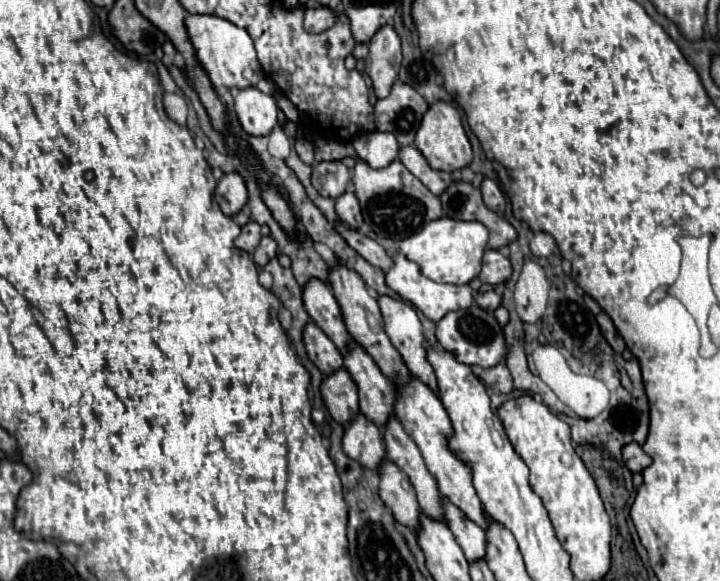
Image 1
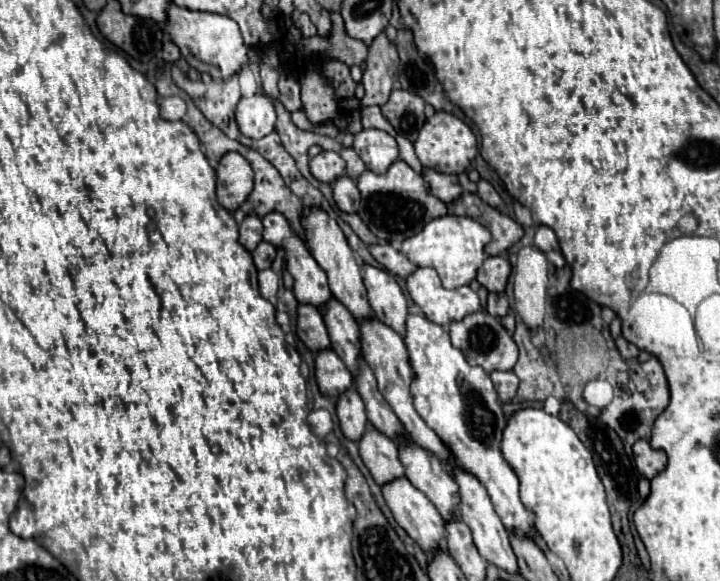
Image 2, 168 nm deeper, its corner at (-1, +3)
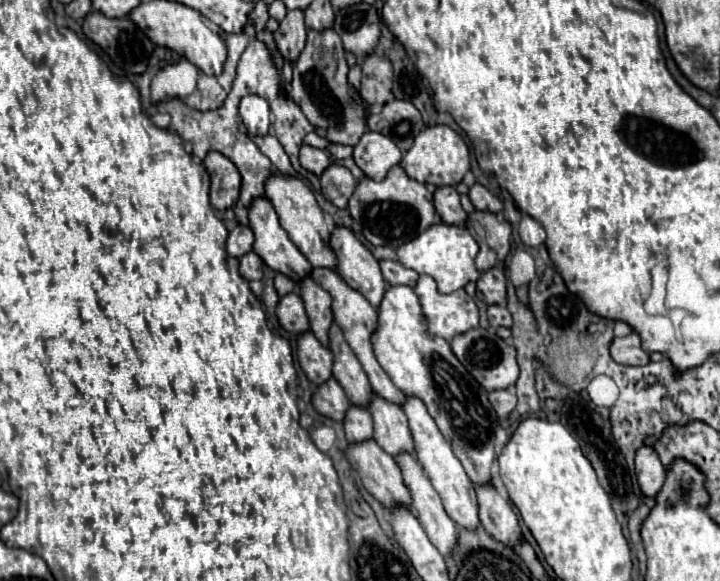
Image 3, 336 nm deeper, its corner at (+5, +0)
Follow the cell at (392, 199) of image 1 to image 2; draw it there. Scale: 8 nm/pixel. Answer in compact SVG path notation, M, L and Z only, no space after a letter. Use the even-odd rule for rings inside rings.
M400 159L392 163L388 173L384 175L376 175L366 169L358 179L358 189L362 193L358 215L366 225L370 225L368 229L380 241L404 241L406 237L420 233L424 225L434 217L442 217L448 213L448 207L430 193L426 181Z

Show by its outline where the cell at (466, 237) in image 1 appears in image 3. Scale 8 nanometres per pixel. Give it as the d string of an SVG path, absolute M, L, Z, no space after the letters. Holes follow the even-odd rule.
M434 224L434 226L426 228L418 238L414 238L398 248L400 264L416 270L418 274L432 276L442 294L456 292L456 290L464 288L468 282L478 280L480 272L474 266L476 254L478 254L478 244L468 234L468 230L464 226L450 226L450 224Z

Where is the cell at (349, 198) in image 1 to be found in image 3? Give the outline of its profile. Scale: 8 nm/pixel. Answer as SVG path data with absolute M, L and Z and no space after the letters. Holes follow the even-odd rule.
M336 164L324 170L324 174L320 176L320 184L322 184L324 198L338 208L348 206L348 200L356 188L356 180L350 174L350 170L344 166L336 166Z

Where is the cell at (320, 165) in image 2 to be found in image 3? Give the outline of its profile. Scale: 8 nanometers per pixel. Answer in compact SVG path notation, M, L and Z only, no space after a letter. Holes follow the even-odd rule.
M302 146L300 148L300 164L308 172L322 176L322 172L330 166L330 156L324 150L318 150L318 148L312 148L312 146Z

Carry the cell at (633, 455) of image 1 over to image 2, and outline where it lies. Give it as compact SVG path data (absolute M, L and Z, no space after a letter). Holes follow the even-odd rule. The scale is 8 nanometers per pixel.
M636 441L632 451L636 467L646 479L654 479L658 473L662 473L662 469L666 469L666 453L662 453L660 449L652 449L648 441Z

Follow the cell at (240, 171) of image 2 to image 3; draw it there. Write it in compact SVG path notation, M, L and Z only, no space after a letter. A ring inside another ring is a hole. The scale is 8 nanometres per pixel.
M210 152L204 158L204 166L212 178L212 186L210 186L212 206L218 212L232 208L238 200L240 184L242 184L238 168L232 164L232 160L228 160L226 156L220 156L220 152Z

